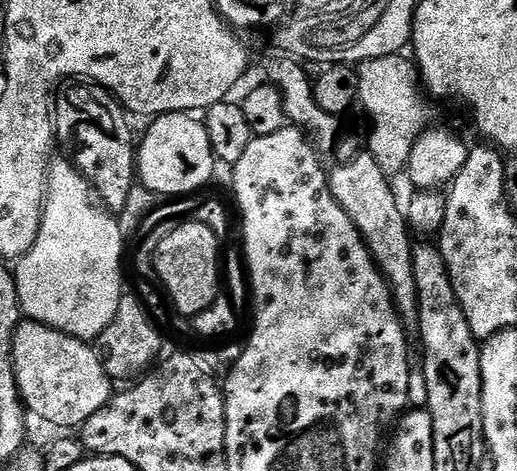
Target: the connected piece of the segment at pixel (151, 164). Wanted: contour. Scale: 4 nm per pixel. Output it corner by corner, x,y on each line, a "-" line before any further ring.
163,113
162,116
155,118
155,120
153,120
149,125
152,126
150,126
149,129
145,131
144,138
142,138
141,141
139,138
138,152
135,154
134,157
134,169
135,172
138,174
139,184
141,181
141,183
144,184
150,192
161,193
161,195
164,196
161,198
164,199
179,199
185,195
199,194
201,192
200,188
202,188
203,185
211,179
212,172
214,172
215,169
218,168
218,162
214,154
212,154
212,148
210,147
210,135
206,135
206,127
204,126
203,120
201,120
199,116
190,113

